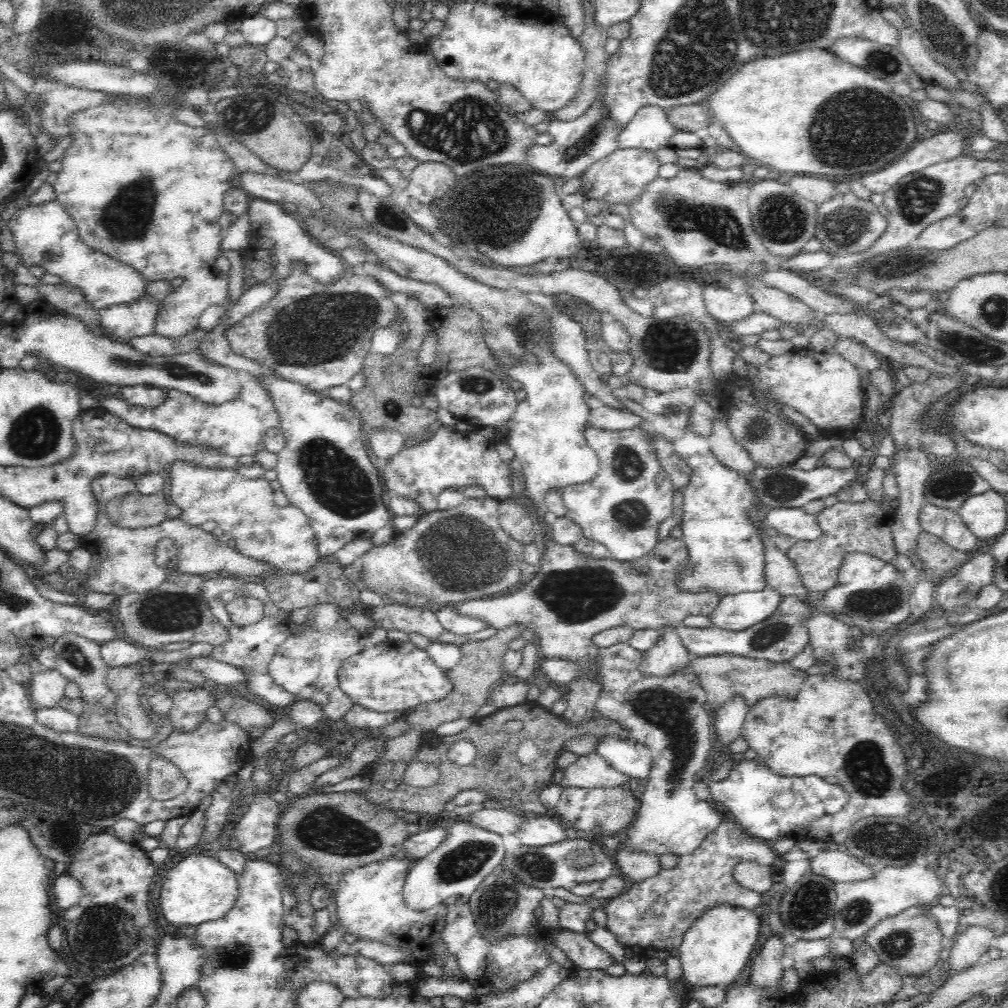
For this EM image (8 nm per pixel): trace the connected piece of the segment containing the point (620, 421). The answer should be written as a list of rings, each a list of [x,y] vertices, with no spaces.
[[[599,407],[589,410],[590,426],[606,430],[630,430],[642,428],[645,420],[626,408]]]

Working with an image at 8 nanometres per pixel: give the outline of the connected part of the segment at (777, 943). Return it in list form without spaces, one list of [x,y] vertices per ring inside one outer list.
[[[773,932],[761,946],[760,952],[752,961],[749,983],[754,986],[772,987],[778,984],[785,971],[781,965],[786,942],[782,934]]]

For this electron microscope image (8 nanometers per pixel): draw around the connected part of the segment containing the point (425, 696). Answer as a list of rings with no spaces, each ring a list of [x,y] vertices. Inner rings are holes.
[[[409,639],[391,643],[384,641],[362,649],[362,652],[346,658],[337,673],[341,689],[354,705],[383,713],[401,712],[439,701],[453,689],[447,671],[438,668],[428,651],[414,646]]]

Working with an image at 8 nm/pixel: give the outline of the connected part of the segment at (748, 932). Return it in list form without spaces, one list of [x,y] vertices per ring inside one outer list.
[[[732,905],[710,907],[686,932],[679,946],[678,958],[682,967],[680,980],[692,986],[729,988],[737,983],[736,976],[744,970],[756,946],[763,918],[754,912]]]

